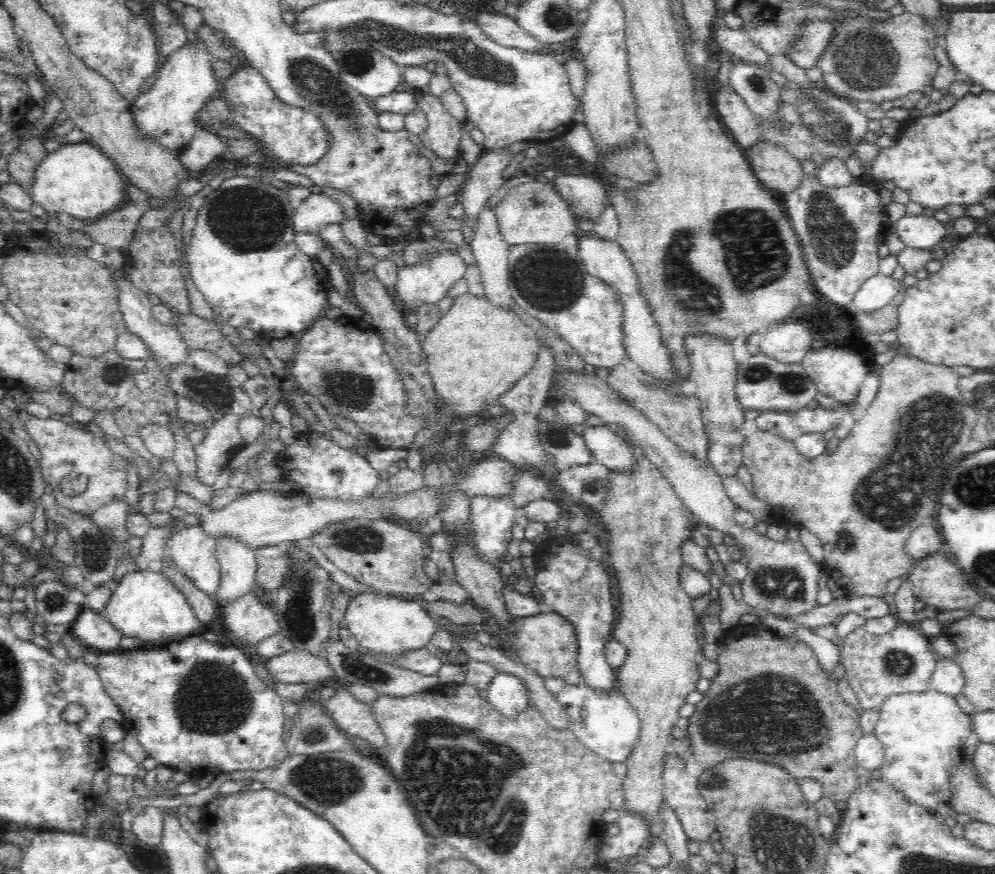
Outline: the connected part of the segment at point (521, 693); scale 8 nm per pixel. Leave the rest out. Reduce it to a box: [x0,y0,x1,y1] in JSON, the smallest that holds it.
[487,673,529,717]

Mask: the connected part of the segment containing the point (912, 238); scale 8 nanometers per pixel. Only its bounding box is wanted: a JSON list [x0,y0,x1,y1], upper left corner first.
[894,216,946,250]

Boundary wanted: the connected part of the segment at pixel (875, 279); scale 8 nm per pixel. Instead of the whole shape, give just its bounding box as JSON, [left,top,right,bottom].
[854,274,902,312]

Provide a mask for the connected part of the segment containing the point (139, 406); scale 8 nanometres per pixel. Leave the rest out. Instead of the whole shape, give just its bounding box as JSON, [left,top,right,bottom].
[61,350,177,436]

